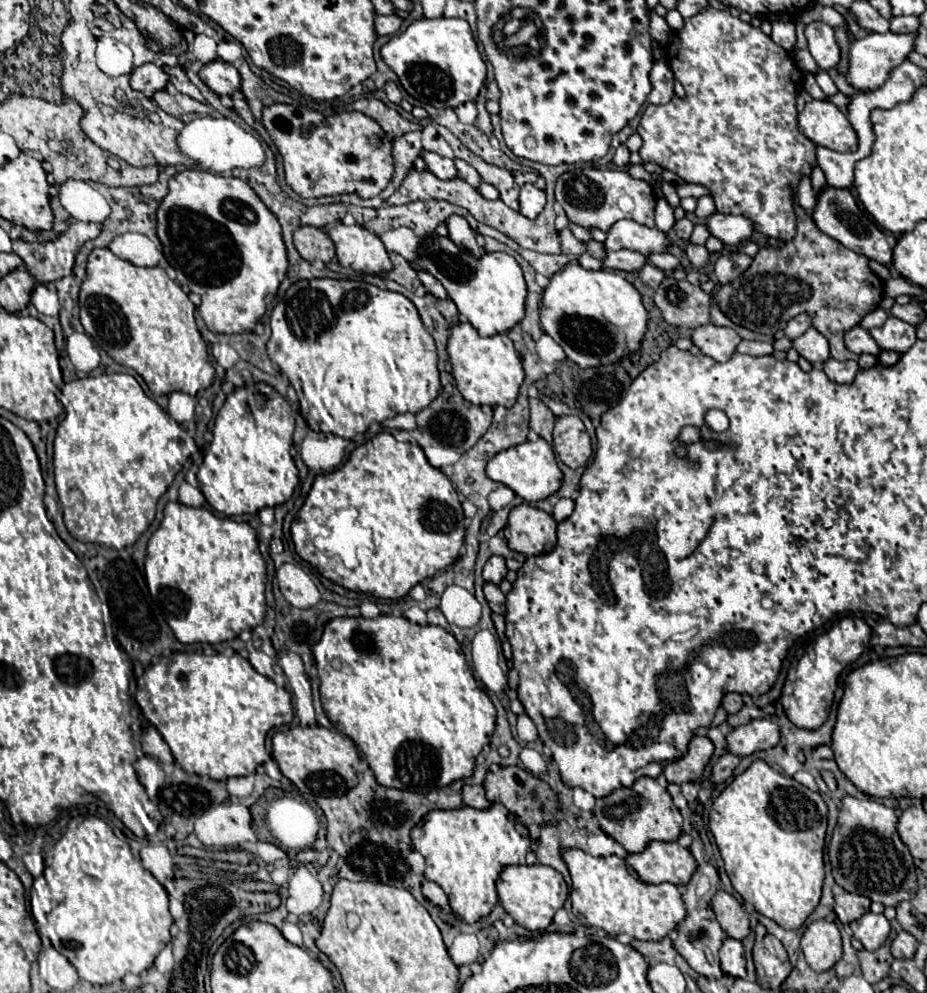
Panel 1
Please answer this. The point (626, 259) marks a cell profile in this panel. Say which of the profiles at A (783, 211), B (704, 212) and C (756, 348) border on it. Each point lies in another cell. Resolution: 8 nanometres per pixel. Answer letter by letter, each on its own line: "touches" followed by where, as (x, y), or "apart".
A: apart
B: apart
C: apart

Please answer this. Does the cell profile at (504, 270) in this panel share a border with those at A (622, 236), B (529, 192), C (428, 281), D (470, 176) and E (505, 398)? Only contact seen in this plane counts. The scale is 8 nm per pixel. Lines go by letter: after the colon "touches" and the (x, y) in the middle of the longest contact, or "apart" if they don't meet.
A: apart
B: apart
C: touches (436, 279)
D: apart
E: touches (478, 331)

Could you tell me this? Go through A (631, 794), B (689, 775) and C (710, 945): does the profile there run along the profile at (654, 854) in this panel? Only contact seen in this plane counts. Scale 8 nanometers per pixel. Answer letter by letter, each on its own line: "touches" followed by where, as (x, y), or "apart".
A: touches (651, 841)
B: apart
C: touches (696, 864)

